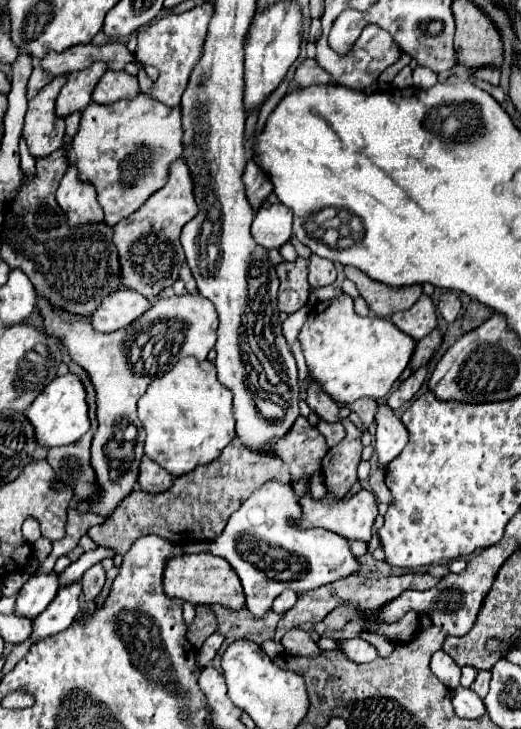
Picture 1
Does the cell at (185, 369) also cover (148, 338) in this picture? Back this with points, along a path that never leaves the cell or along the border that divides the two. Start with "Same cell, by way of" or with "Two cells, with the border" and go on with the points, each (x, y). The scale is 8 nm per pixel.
Two cells, with the border (138, 401), (147, 391), (149, 384), (170, 372), (171, 368), (179, 360), (186, 357), (195, 357), (200, 361), (207, 359)

